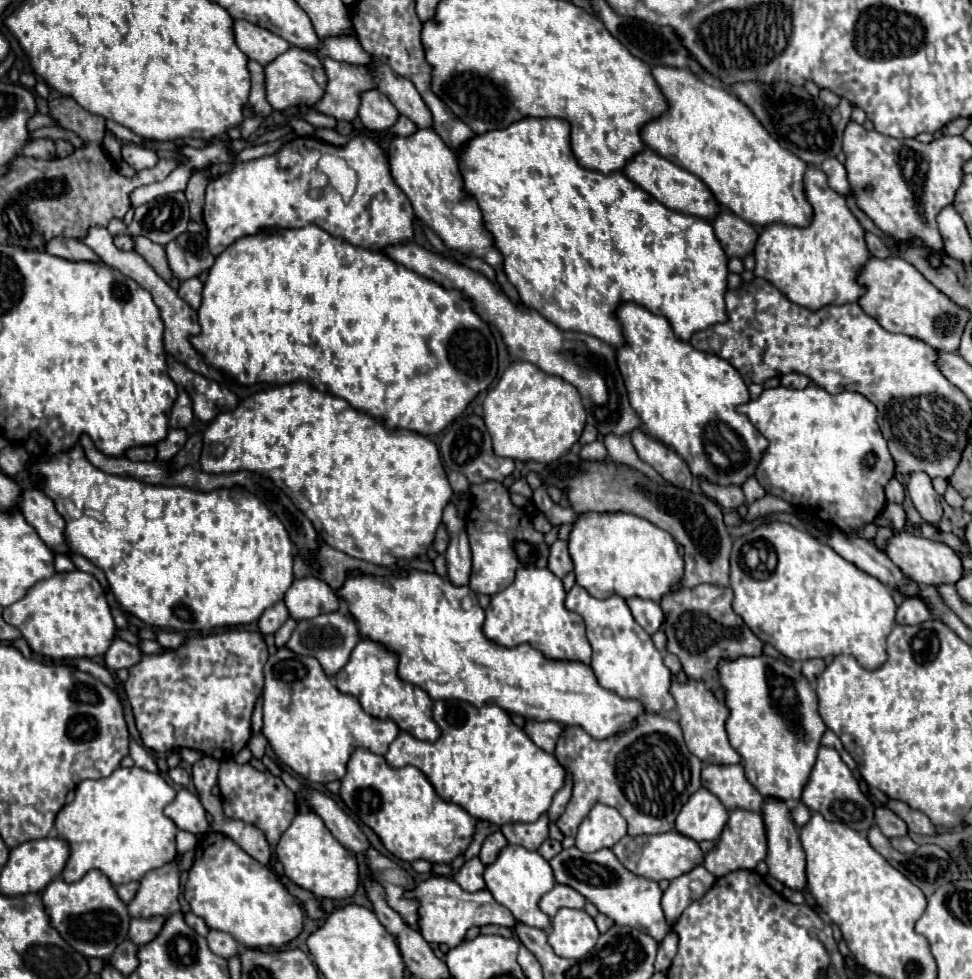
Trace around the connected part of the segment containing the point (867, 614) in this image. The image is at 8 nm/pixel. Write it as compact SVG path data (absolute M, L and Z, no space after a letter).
M770 522L736 538L730 556L730 586L734 590L734 612L740 614L748 628L766 644L772 644L794 662L838 654L854 656L858 664L868 670L876 670L886 662L886 638L894 626L896 614L890 588L844 560L808 530L798 530L784 522Z

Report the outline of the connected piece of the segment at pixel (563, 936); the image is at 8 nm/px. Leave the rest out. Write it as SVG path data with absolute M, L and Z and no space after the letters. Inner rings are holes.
M560 908L552 918L548 944L556 956L578 960L594 948L598 936L600 932L594 924L594 918L590 918L584 910Z

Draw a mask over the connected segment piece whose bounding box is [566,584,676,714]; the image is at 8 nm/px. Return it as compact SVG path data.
M574 584L574 588L566 596L566 608L580 614L586 622L586 636L592 646L590 668L594 670L602 688L612 690L622 698L640 700L648 712L668 714L674 710L676 702L668 692L672 674L664 666L662 654L656 650L652 638L634 620L624 598L610 596L606 600L598 600L590 596L582 586Z

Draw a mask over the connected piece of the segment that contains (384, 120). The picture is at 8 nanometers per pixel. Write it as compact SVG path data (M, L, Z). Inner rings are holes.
M368 90L362 94L362 104L358 110L360 122L370 130L388 130L398 120L398 110L394 104L378 90Z

